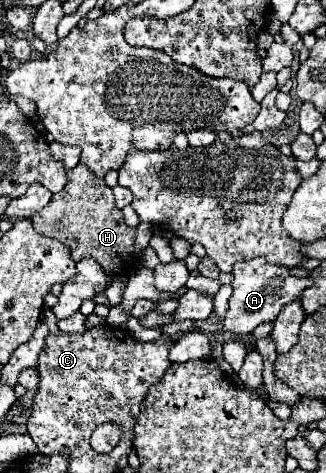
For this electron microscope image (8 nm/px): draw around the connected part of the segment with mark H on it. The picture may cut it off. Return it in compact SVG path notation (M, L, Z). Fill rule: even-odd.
M76 164L74 168L70 168L66 178L66 186L52 196L50 204L32 216L34 228L40 234L66 242L66 246L70 246L72 250L74 260L92 256L104 266L110 276L130 274L132 270L136 270L140 266L140 260L138 256L134 256L132 248L136 228L126 226L122 212L114 206L114 196L106 182L94 176L94 172L84 164Z

